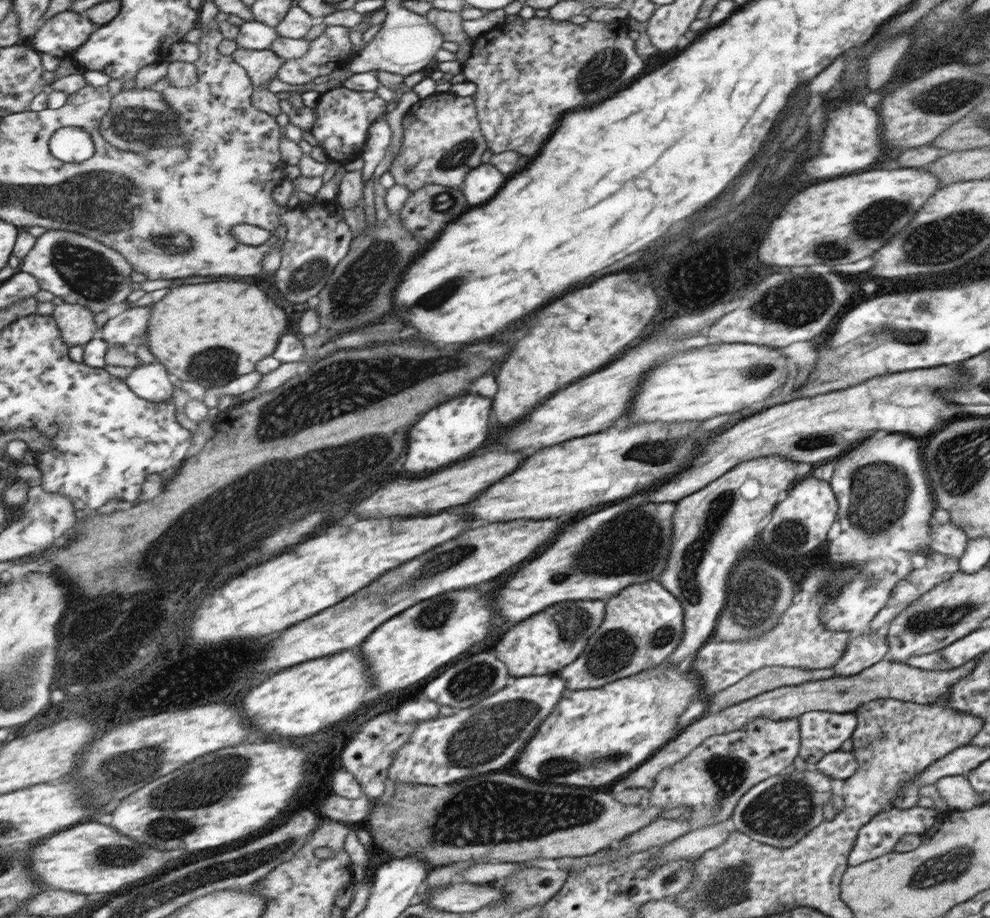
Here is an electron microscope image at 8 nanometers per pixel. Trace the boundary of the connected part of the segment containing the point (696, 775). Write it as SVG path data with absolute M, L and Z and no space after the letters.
M755 717L741 729L707 737L694 751L655 776L648 804L663 810L687 806L689 812L679 817L687 817L692 829L730 819L745 791L791 764L800 750L800 734L798 717L777 720Z

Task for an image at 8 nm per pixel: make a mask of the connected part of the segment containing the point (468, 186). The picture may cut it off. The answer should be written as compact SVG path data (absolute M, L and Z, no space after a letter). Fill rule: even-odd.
M488 162L467 172L459 190L465 196L469 206L479 206L485 204L489 198L493 198L506 179Z

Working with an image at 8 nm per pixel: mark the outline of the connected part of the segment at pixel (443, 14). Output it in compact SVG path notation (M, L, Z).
M431 8L424 15L424 18L429 24L433 24L433 26L439 30L443 41L458 44L457 52L471 51L471 48L469 48L467 44L463 44L467 34L465 34L463 28L461 28L461 23L463 21L459 13Z

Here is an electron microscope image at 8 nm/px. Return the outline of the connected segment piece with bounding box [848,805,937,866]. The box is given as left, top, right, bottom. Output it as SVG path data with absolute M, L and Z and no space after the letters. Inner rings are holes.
M917 805L906 809L891 807L885 812L881 810L869 823L862 825L859 830L859 844L851 846L851 864L848 866L857 866L869 860L877 859L878 856L886 855L894 850L895 844L903 835L922 834L935 824L936 813L933 807L923 808Z

